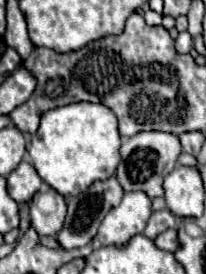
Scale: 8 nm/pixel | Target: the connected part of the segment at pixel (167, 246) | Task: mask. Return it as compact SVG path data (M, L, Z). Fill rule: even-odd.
M168 229L168 231L160 233L160 235L154 239L154 245L156 245L158 249L164 249L164 251L174 253L174 251L176 251L176 229Z

